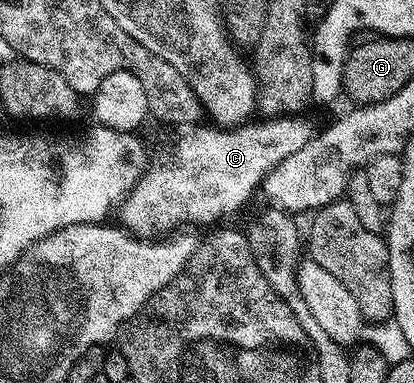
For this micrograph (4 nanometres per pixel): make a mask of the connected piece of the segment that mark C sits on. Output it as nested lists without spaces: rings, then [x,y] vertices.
[[[303,113],[285,114],[239,128],[207,130],[203,124],[196,124],[185,129],[172,155],[160,160],[160,170],[148,178],[140,198],[128,206],[128,222],[132,226],[148,226],[144,214],[160,214],[160,226],[172,232],[189,224],[199,228],[234,213],[251,200],[252,193],[261,189],[264,178],[276,165],[313,138],[314,128],[304,117]]]

